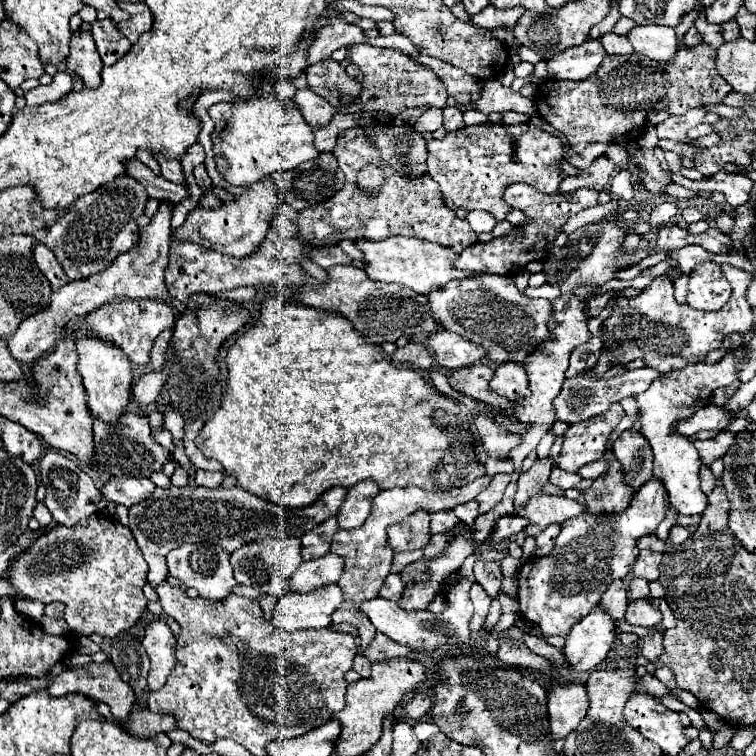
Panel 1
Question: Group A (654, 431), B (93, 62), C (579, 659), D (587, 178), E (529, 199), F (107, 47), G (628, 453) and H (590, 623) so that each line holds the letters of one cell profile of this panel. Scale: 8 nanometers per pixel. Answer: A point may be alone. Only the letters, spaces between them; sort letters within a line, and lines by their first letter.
A
B
C H
D
E
F
G

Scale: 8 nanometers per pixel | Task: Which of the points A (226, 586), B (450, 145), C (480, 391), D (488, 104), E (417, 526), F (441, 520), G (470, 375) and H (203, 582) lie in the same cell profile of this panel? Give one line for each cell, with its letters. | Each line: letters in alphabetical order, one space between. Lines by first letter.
A H
B
C G
D
E
F

